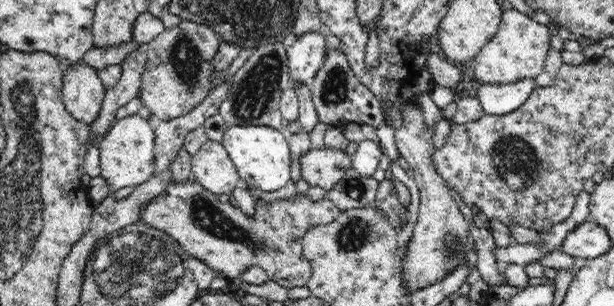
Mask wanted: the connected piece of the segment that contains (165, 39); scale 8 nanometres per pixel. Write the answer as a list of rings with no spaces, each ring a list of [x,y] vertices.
[[[181,20],[176,26],[165,28],[165,31],[162,31],[155,39],[153,39],[153,41],[144,46],[145,51],[147,51],[148,54],[148,65],[146,67],[146,73],[142,78],[142,89],[139,97],[143,105],[149,108],[150,112],[162,121],[170,121],[177,117],[188,115],[193,111],[193,109],[202,105],[201,103],[203,103],[203,101],[210,95],[210,92],[214,89],[214,80],[216,77],[219,77],[219,75],[215,73],[214,64],[212,62],[215,60],[216,54],[218,53],[220,43],[219,34],[211,29],[211,27],[207,26],[207,24],[201,22]]]

